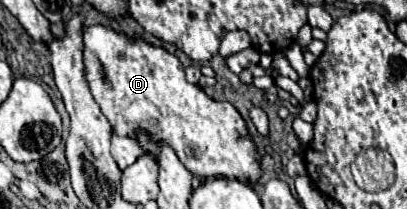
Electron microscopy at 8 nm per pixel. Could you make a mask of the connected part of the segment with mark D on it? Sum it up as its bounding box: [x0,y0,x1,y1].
[83,24,263,188]

